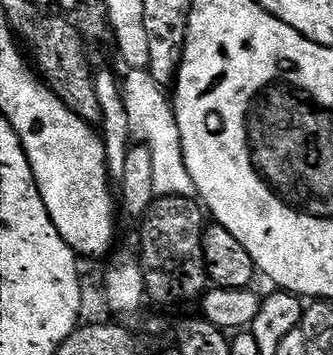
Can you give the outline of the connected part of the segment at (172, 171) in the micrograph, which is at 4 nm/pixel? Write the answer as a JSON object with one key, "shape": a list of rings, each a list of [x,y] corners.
{"shape":[[[147,69],[129,70],[128,76],[122,79],[126,117],[130,117],[130,129],[133,140],[137,144],[150,149],[154,161],[154,189],[157,196],[177,195],[193,198],[196,195],[194,181],[190,181],[190,173],[186,169],[186,161],[182,157],[182,141],[178,133],[176,115],[165,88],[154,81]]]}

